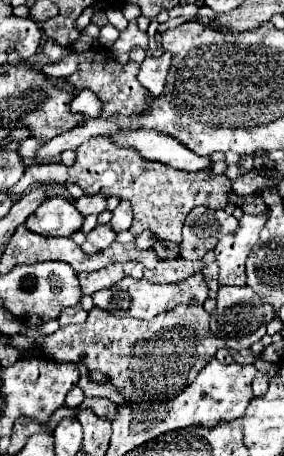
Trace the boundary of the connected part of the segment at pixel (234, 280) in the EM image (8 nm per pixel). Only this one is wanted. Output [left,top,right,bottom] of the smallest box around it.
[214,215,268,285]

